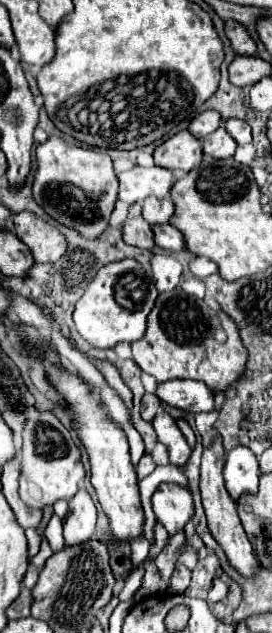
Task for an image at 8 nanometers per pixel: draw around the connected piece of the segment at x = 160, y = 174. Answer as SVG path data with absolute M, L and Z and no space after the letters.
M134 165L132 169L118 173L118 181L120 181L120 201L128 205L142 203L150 195L164 199L174 183L172 171L156 165L154 167Z

